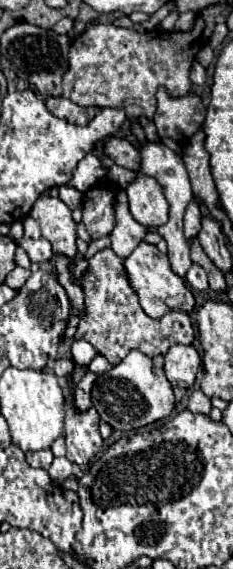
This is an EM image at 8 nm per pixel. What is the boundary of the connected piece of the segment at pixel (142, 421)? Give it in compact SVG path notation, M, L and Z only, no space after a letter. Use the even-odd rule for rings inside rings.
M131 350L125 360L113 366L109 372L97 376L91 388L91 402L99 412L99 418L119 432L129 432L131 428L137 430L153 424L161 418L167 418L175 408L173 388L165 378L163 368L155 368L151 358L139 350Z

